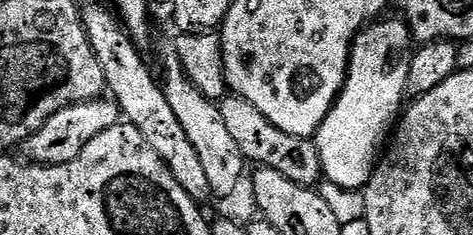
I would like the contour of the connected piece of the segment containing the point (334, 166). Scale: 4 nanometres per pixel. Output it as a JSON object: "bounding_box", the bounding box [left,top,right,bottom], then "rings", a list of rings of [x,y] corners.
{"bounding_box":[316,17,416,190],"rings":[[[393,17],[375,21],[354,38],[346,83],[316,135],[325,181],[350,190],[362,190],[374,175],[374,167],[408,98],[406,85],[416,39],[401,17]]]}

